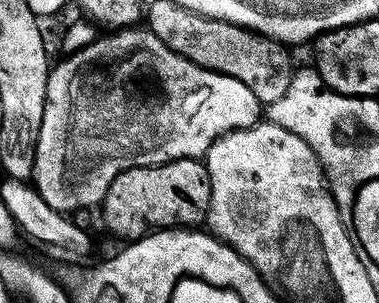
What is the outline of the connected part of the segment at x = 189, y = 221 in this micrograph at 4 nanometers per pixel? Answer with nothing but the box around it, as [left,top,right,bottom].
[101,159,210,241]

